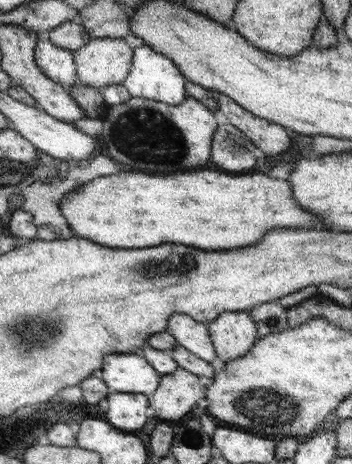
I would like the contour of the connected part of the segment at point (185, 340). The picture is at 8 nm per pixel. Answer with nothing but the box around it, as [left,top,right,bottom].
[166,314,217,362]

